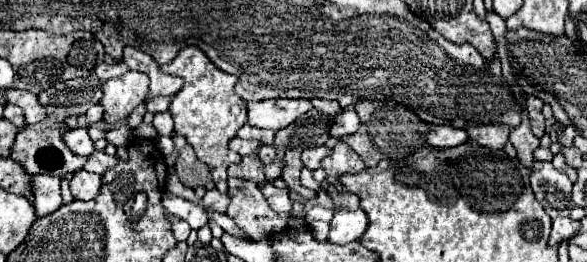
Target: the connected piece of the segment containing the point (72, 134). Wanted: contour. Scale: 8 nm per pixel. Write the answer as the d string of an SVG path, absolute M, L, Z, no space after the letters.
M77 127L77 129L69 129L65 133L61 133L61 139L65 141L65 145L75 153L75 155L91 155L95 151L93 147L93 141L87 133L87 129L83 127Z

